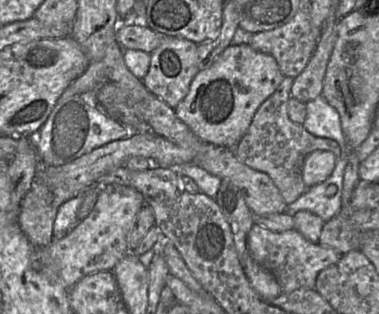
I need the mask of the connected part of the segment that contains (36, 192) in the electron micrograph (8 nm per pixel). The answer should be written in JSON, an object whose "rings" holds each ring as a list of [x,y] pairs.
{"rings":[[[138,131],[128,138],[111,141],[63,165],[40,166],[31,187],[21,201],[18,213],[19,227],[32,246],[45,248],[53,240],[53,224],[61,204],[83,194],[89,186],[96,184],[101,176],[124,166],[126,160],[134,156],[144,157],[161,168],[173,168],[194,161],[192,151],[181,148],[152,131]]]}

